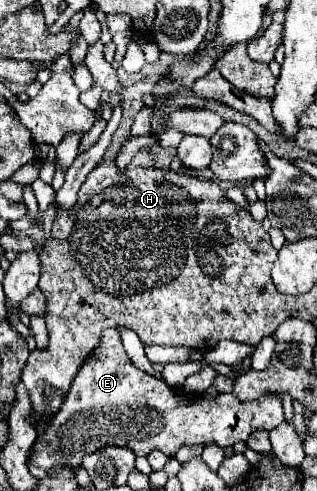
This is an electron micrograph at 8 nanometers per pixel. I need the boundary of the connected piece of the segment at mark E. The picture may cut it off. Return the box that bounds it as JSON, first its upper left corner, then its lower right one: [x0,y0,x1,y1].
[30,328,284,470]

